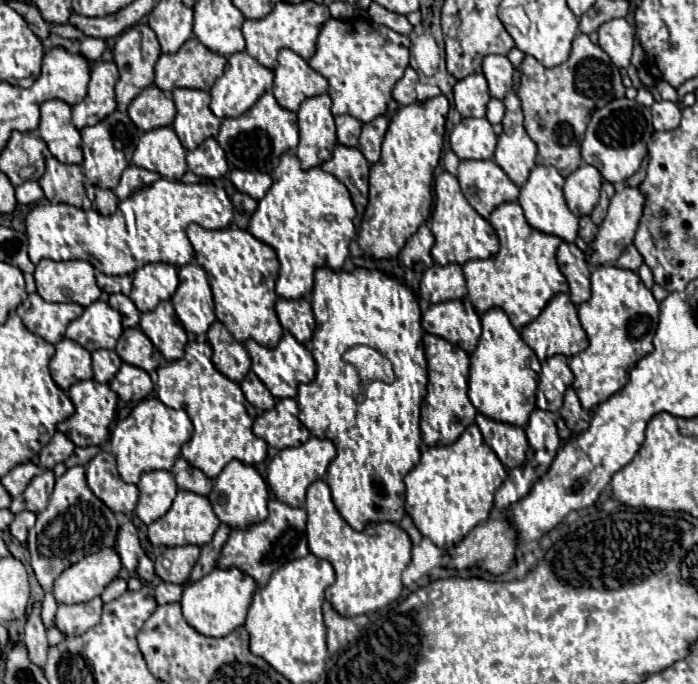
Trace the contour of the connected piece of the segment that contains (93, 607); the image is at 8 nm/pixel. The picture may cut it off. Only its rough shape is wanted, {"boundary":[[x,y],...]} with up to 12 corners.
{"boundary":[[100,598],[60,604],[56,626],[80,636],[102,616]]}

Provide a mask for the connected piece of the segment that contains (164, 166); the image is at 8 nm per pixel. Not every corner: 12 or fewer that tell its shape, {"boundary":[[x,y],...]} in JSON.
{"boundary":[[172,126],[144,132],[132,162],[180,180],[186,148]]}

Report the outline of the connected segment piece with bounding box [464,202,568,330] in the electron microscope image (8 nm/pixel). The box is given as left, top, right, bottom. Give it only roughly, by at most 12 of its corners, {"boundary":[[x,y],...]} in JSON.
{"boundary":[[518,202],[488,220],[500,250],[464,264],[476,312],[498,306],[520,330],[568,282],[562,240]]}

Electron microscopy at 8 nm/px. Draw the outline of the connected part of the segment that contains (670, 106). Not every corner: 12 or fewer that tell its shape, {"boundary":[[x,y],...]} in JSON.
{"boundary":[[654,102],[650,110],[654,130],[674,130],[680,108],[674,102]]}

